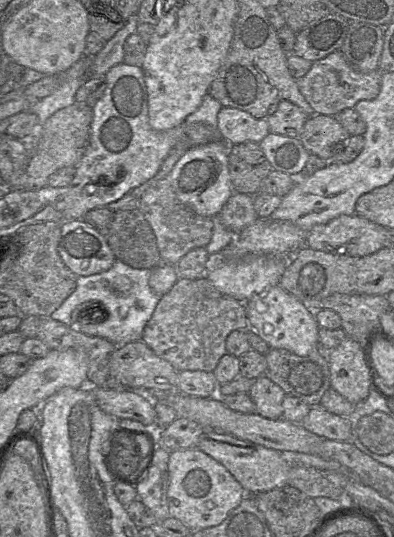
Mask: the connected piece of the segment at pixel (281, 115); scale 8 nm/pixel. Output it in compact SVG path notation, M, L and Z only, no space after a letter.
M282 100L276 111L267 117L271 133L290 138L299 138L309 116L298 106L287 100Z

